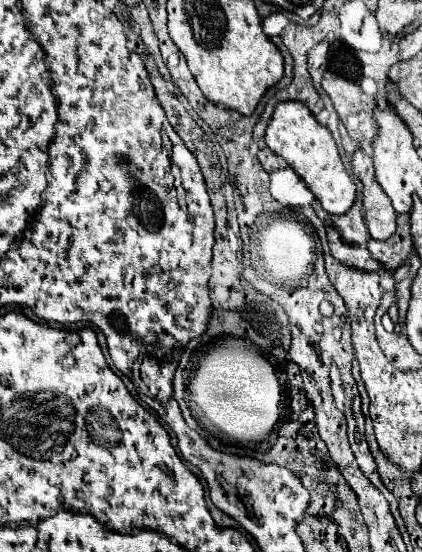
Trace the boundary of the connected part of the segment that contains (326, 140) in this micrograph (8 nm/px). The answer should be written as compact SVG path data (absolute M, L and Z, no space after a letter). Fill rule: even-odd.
M296 101L278 103L266 127L264 139L266 145L276 155L284 157L286 163L306 181L308 189L314 193L314 197L328 213L342 215L352 207L356 199L356 185L340 161L338 147L332 133L314 119L314 115L306 109L306 105Z

